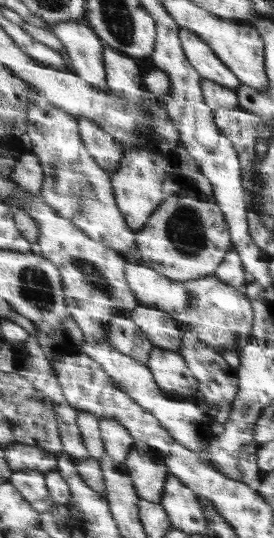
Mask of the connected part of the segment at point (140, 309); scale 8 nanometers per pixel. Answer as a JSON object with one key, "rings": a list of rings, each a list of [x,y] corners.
{"rings":[[[140,303],[127,315],[145,333],[154,347],[180,352],[182,332],[177,328],[178,322],[168,316],[168,312]]]}

